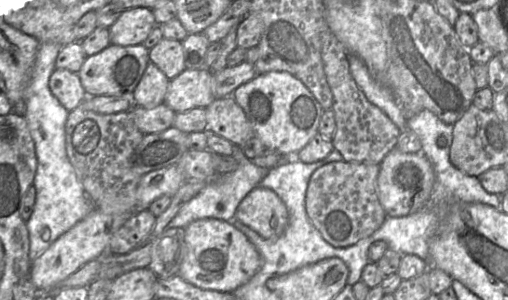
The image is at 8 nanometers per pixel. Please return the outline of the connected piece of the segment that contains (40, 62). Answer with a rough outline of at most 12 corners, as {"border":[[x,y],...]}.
{"border":[[39,44],[24,91],[39,258],[94,210],[66,153],[69,111],[49,78],[64,45]]}

